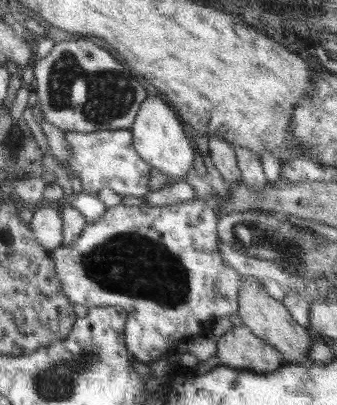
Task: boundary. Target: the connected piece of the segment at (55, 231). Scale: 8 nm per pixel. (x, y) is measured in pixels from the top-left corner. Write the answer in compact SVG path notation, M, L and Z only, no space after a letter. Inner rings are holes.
M52 206L39 208L33 212L32 222L30 222L32 233L36 240L50 251L62 246L63 223L61 211Z

